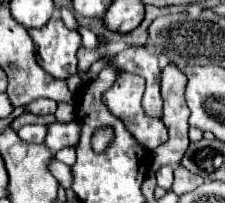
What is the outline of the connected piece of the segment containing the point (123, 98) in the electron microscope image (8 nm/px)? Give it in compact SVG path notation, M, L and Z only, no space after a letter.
M120 72L114 85L104 93L103 102L118 120L124 122L134 140L152 152L162 142L166 142L168 132L164 130L160 118L144 114L142 94L144 78L138 74Z

